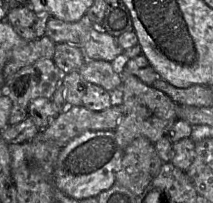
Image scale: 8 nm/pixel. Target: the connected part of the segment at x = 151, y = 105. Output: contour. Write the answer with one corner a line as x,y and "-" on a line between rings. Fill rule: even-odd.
124,73
121,75
122,115
117,128
114,130
116,140
123,149
138,137
145,137
155,145
159,139
167,134
177,119
179,105
164,92
144,84
135,76

